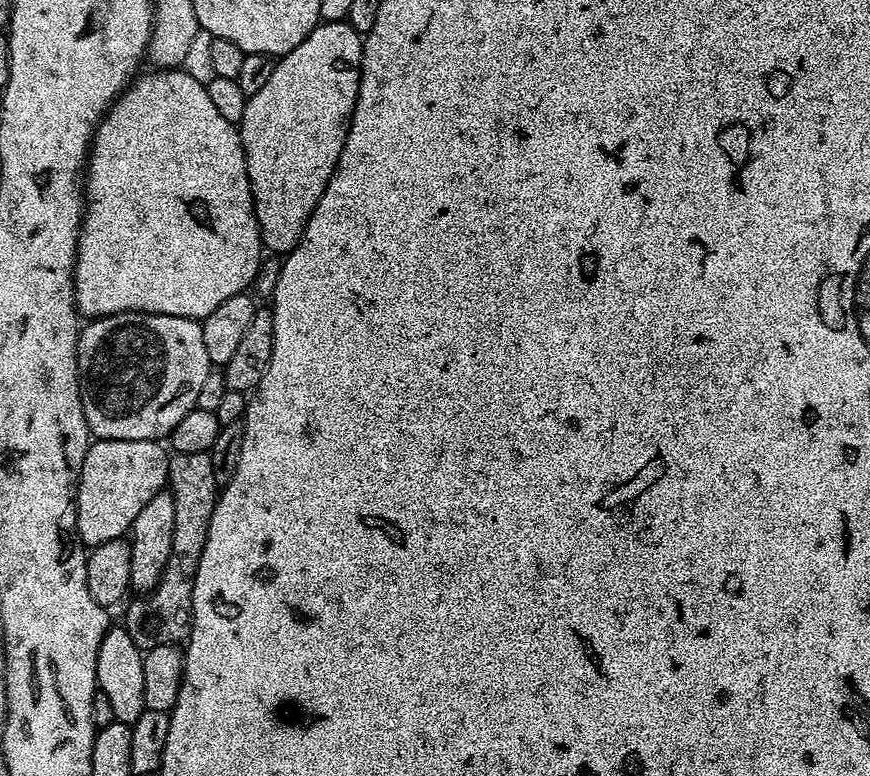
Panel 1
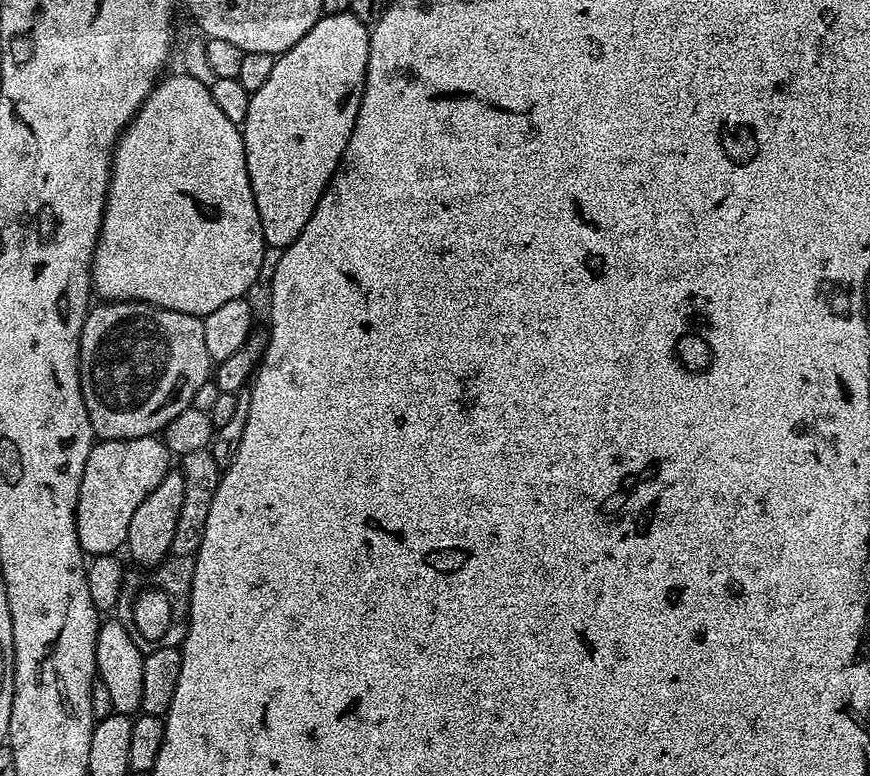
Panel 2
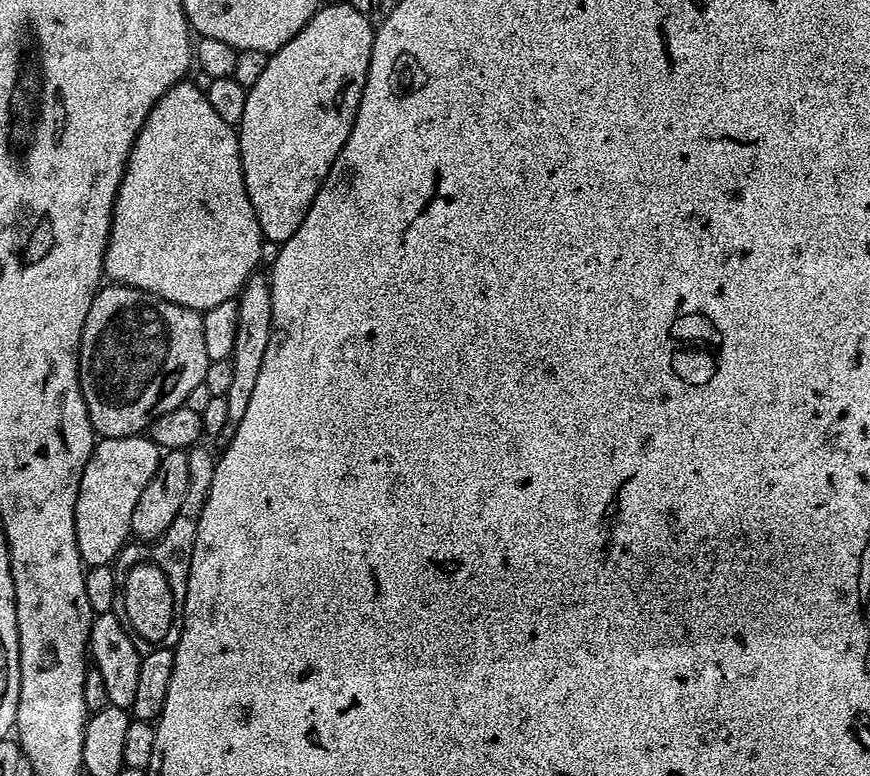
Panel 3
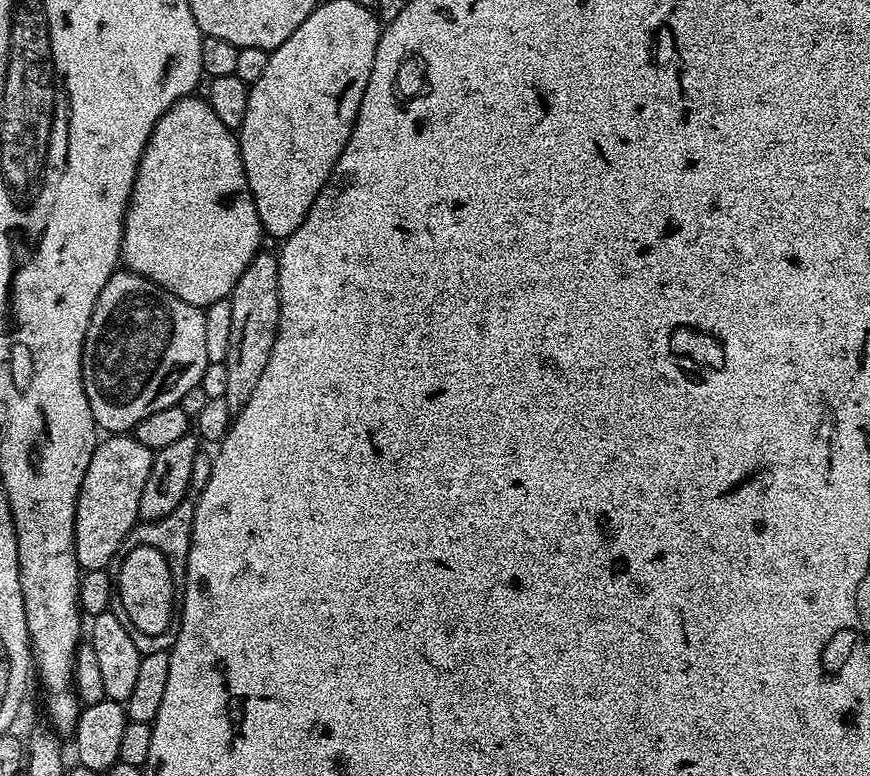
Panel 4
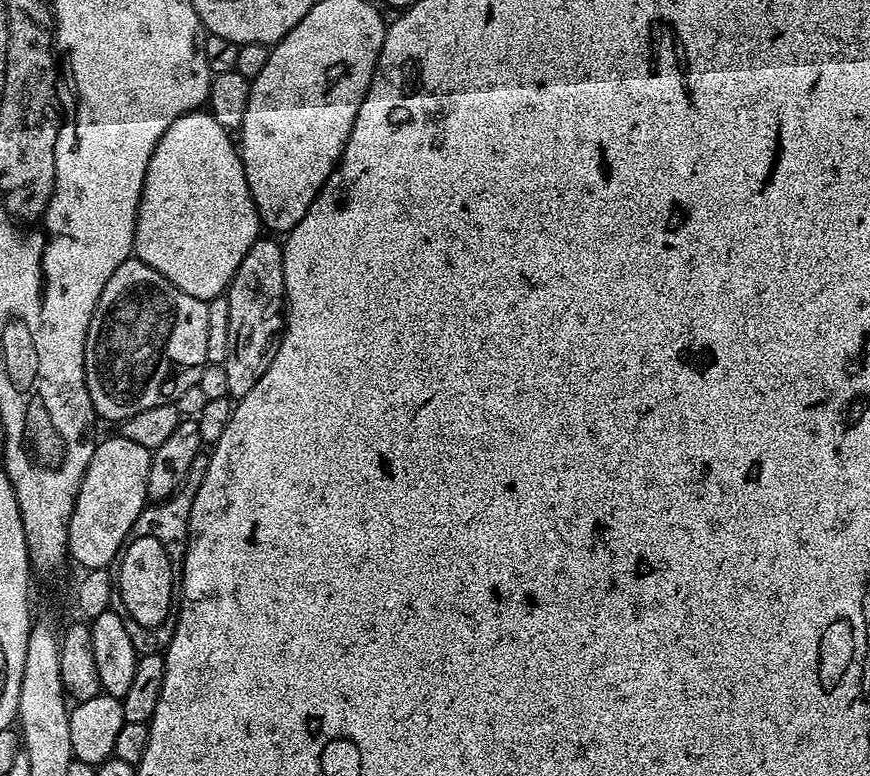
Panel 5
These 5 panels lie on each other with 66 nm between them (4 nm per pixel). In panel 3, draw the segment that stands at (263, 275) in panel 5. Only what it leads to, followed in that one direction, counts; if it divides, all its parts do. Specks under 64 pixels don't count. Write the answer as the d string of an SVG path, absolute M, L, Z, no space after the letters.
M253 274L244 284L238 297L238 338L234 338L234 350L231 362L234 366L234 382L224 395L226 407L230 410L229 425L242 422L242 414L246 414L246 406L250 402L250 394L254 394L254 386L258 383L258 370L262 370L262 362L266 358L266 346L272 333L272 285L267 275Z

